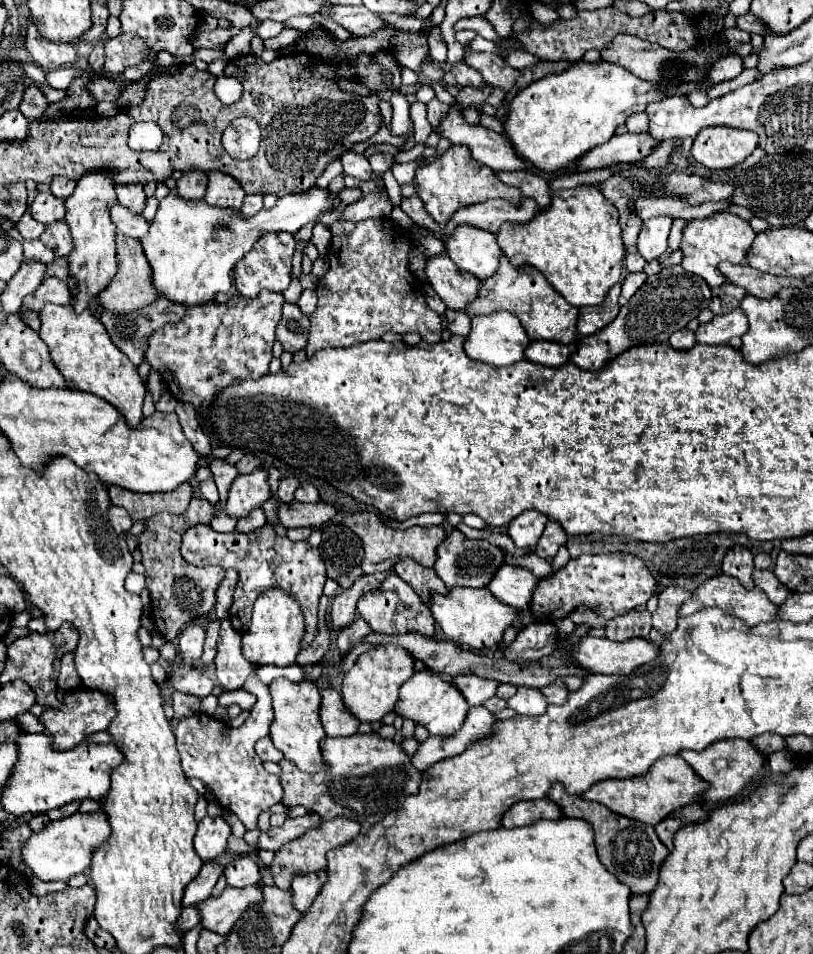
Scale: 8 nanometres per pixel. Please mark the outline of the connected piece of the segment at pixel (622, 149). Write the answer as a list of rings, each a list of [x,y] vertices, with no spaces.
[[[626,132],[622,136],[614,136],[610,138],[610,142],[590,150],[590,154],[586,154],[586,158],[582,158],[582,162],[578,162],[580,170],[592,170],[592,168],[606,168],[606,166],[614,166],[618,162],[638,162],[646,156],[650,156],[660,142],[656,142],[650,132],[640,132],[640,134],[632,134]]]

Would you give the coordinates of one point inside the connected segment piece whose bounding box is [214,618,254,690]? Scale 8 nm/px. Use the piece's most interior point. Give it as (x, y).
(232, 667)

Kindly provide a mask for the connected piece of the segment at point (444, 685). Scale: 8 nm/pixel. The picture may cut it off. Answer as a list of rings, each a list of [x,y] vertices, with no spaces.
[[[426,670],[426,672],[416,672],[406,684],[402,684],[398,702],[394,704],[392,712],[404,720],[422,724],[430,734],[448,736],[448,734],[456,734],[460,730],[460,726],[466,718],[466,710],[468,710],[466,700],[460,698],[458,690],[454,690],[454,686],[450,686],[450,682],[446,682],[440,674]]]

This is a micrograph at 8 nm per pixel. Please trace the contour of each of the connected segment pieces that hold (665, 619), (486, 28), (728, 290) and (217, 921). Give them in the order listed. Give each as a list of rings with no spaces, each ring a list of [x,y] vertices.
[[[668,586],[658,596],[658,610],[652,614],[652,632],[650,642],[660,644],[664,642],[664,634],[670,634],[678,624],[678,608],[682,602],[690,598],[690,592],[682,590],[680,586]]]
[[[476,16],[476,18],[460,18],[454,24],[454,30],[456,32],[460,32],[460,30],[474,30],[476,34],[480,34],[486,40],[492,40],[492,42],[498,40],[498,34],[496,34],[494,26],[486,18],[482,18],[482,16]]]
[[[722,284],[718,288],[712,290],[712,298],[710,298],[710,304],[708,308],[714,312],[714,314],[726,314],[730,312],[730,308],[736,308],[740,306],[742,298],[746,296],[746,290],[742,290],[740,286],[734,286],[734,284]]]
[[[258,884],[246,888],[230,888],[226,886],[224,892],[216,898],[208,898],[198,904],[200,924],[206,930],[214,930],[220,936],[226,936],[234,922],[244,914],[250,904],[258,904],[262,900],[262,892]]]

